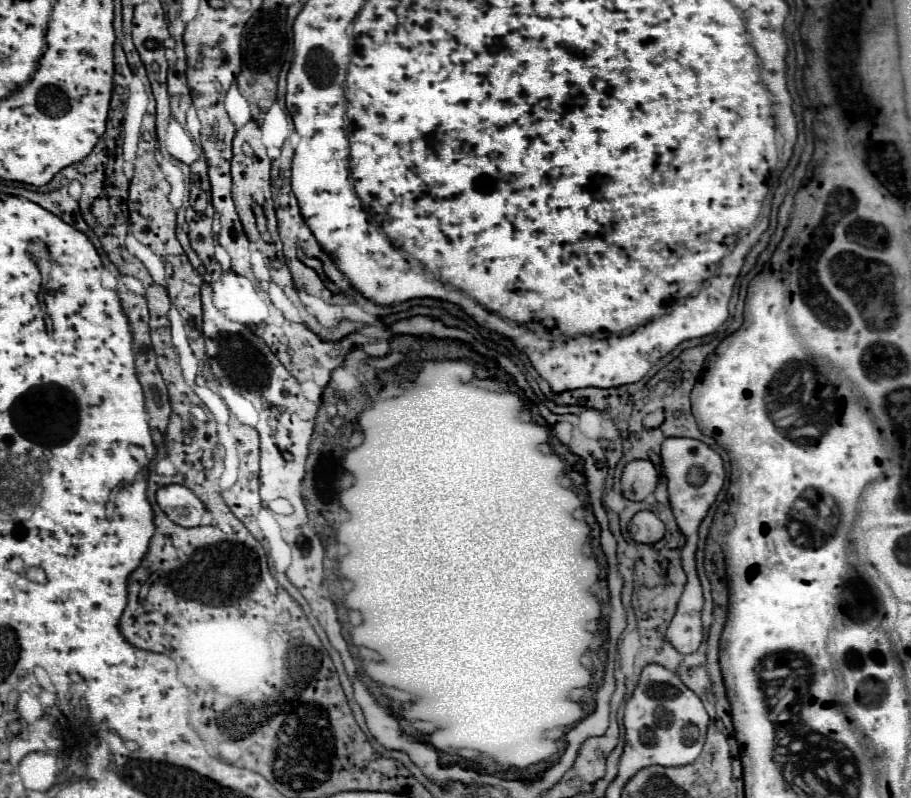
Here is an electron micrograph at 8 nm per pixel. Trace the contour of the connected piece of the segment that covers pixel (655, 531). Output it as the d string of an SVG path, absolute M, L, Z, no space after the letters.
M643 510L643 512L637 512L631 518L629 534L631 534L631 538L635 542L655 544L655 542L659 542L663 538L665 526L663 526L663 522L651 510Z

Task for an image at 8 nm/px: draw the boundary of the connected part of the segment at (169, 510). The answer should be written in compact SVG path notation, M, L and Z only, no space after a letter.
M169 484L157 490L157 504L167 514L167 518L179 526L193 528L199 526L205 514L203 502L185 486Z

